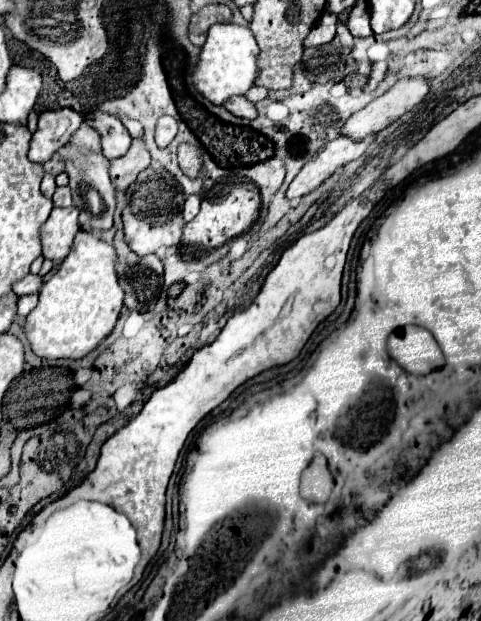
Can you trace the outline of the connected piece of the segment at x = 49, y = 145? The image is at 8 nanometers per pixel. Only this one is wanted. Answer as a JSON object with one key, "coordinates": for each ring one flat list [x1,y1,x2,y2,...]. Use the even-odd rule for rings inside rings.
{"coordinates":[[72,108,48,110,38,118,38,130,32,136,28,158,32,162,48,162,62,146,70,142,74,132,80,128,82,116]]}

